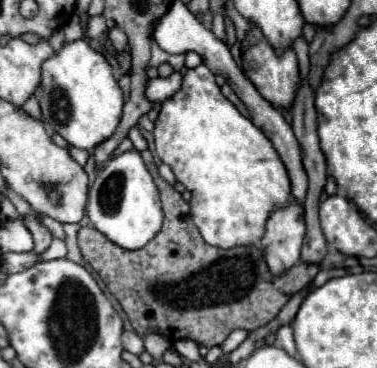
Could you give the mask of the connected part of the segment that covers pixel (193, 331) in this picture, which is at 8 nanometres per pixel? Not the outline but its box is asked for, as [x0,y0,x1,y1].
[79,150,319,348]

